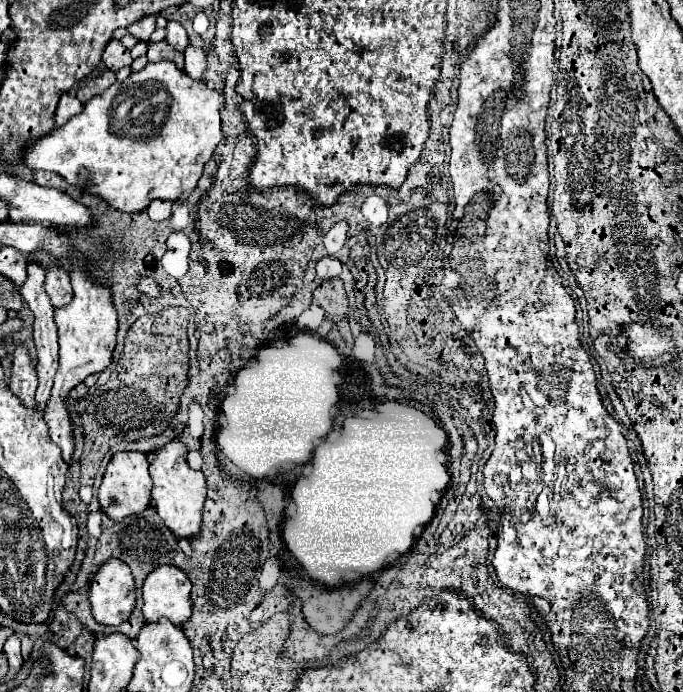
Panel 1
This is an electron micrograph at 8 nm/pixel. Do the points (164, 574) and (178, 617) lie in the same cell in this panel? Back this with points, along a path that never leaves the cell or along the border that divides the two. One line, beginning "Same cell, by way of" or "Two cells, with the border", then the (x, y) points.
Same cell, by way of (178, 612)

